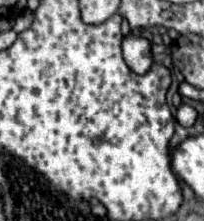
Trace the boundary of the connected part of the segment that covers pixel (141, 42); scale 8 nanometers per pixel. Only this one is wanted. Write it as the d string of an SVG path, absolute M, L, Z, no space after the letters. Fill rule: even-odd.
M129 35L123 39L123 59L129 65L129 69L137 75L143 75L151 69L153 57L151 57L151 43L143 37Z

